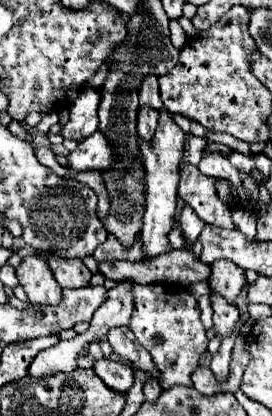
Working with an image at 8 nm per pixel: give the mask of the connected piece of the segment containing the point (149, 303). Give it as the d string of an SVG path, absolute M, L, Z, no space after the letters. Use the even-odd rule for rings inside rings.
M132 284L132 296L134 312L130 330L136 334L136 340L152 352L152 360L162 372L160 386L164 390L176 384L192 386L192 374L198 368L198 360L208 350L208 338L200 322L198 300L186 288L174 290L162 288L160 284ZM156 336L160 336L162 342L156 342Z

